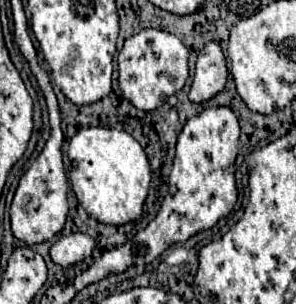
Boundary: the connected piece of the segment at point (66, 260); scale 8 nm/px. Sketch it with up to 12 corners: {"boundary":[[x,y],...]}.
{"boundary":[[88,234],[62,236],[52,248],[54,264],[72,266],[92,256]]}

